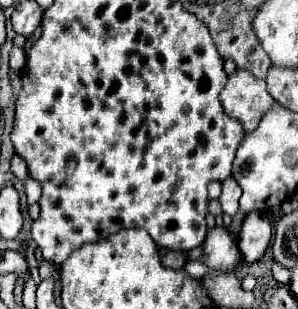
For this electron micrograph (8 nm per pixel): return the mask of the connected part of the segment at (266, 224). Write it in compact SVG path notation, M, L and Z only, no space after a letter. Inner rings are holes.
M252 212L244 218L240 236L238 236L238 248L248 264L254 264L264 258L272 238L272 226L266 214Z

